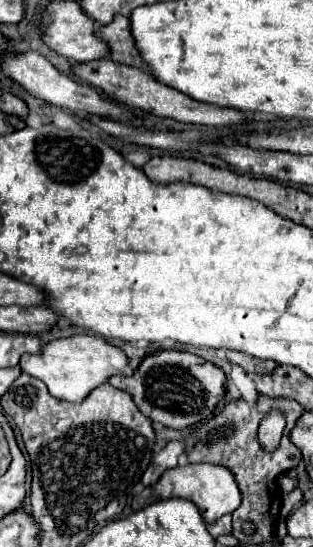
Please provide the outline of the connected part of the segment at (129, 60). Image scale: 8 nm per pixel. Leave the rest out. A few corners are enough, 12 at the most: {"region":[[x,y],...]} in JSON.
{"region":[[115,16],[95,32],[109,58],[145,68],[135,48],[129,18]]}

